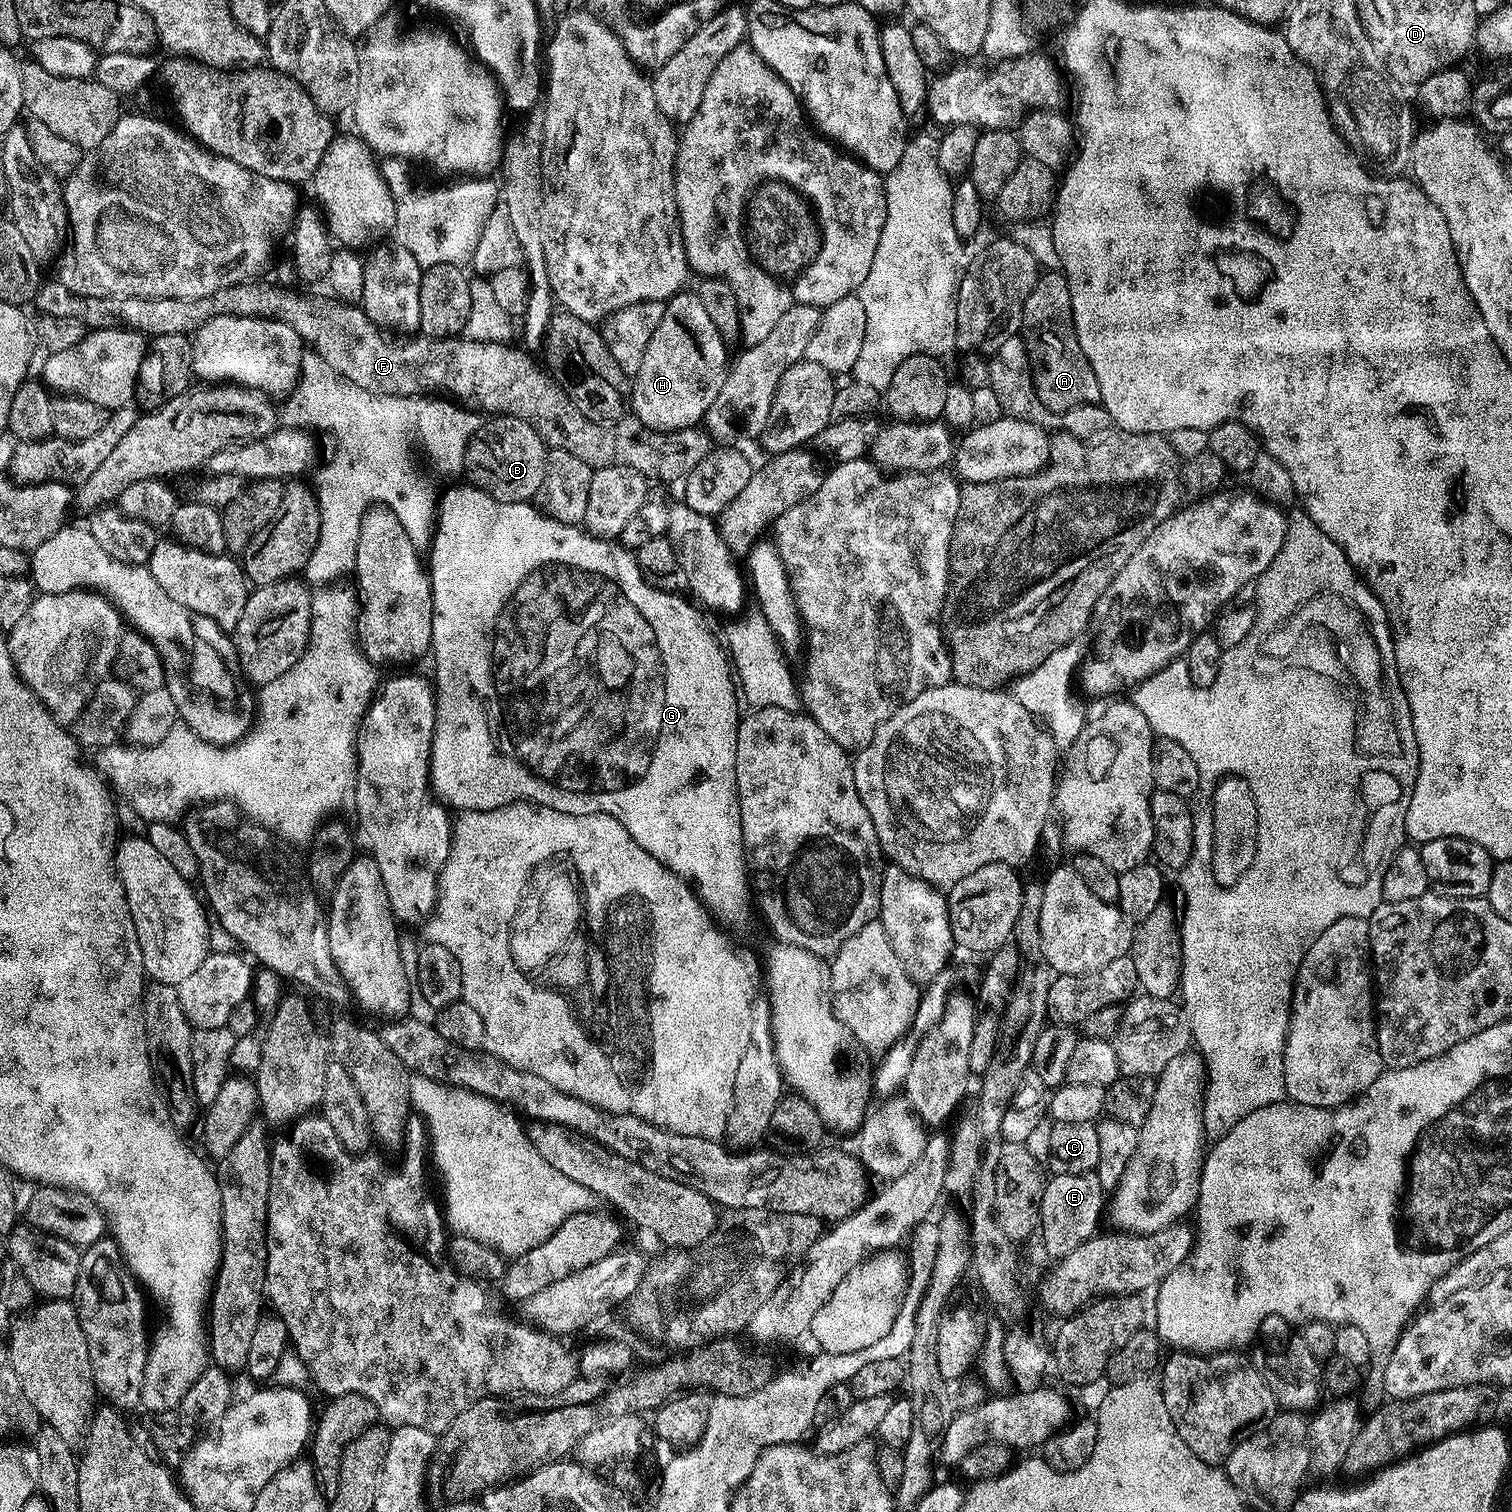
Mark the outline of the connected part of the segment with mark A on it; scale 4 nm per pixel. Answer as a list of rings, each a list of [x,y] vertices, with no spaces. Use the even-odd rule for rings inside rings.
[[[1041,271],[1034,290],[1030,290],[1030,298],[1026,298],[1019,335],[1024,338],[1032,367],[1032,385],[1042,406],[1052,412],[1065,412],[1074,406],[1100,403],[1098,378],[1094,378],[1094,370],[1078,342],[1070,286],[1063,272]]]

